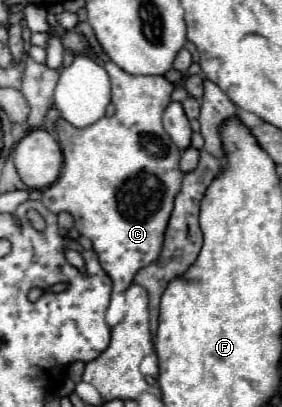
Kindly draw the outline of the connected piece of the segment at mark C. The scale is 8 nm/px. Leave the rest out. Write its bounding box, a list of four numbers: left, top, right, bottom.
[40,62,184,294]

